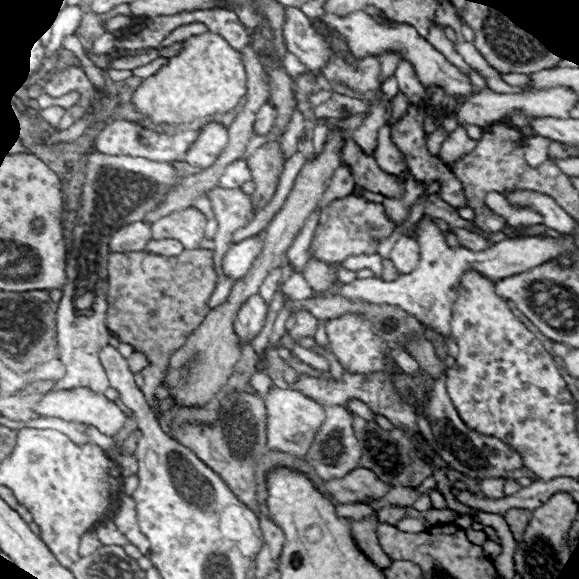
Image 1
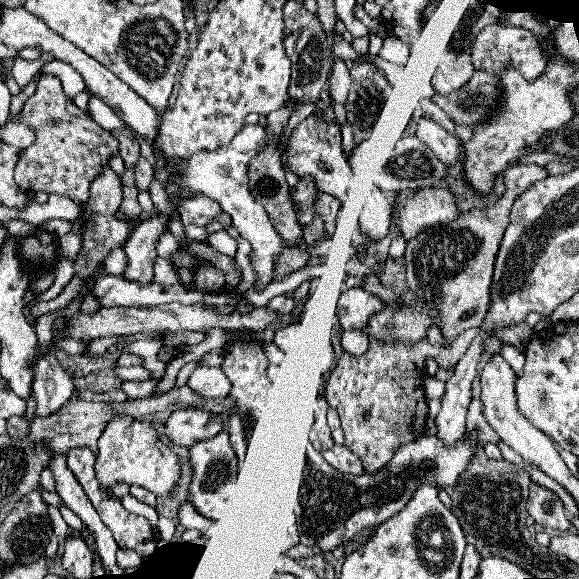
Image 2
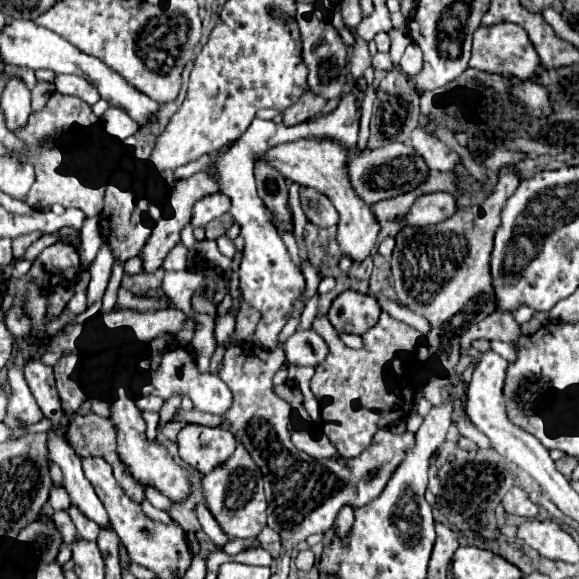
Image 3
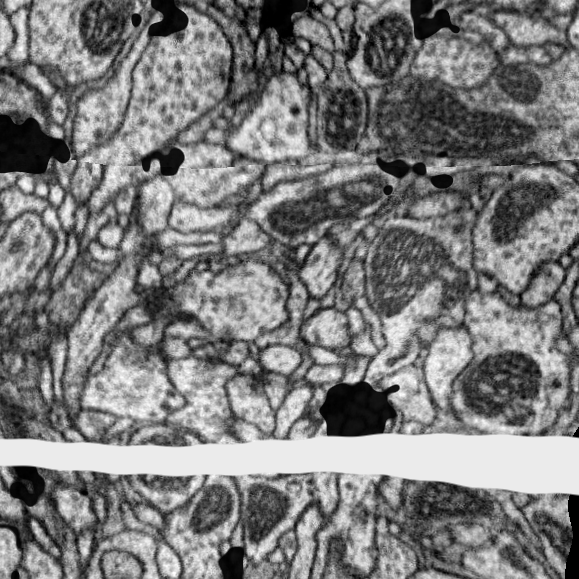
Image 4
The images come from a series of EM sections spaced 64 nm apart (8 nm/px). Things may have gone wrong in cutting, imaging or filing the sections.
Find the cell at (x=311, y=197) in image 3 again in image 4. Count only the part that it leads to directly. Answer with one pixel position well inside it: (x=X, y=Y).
(x=299, y=214)

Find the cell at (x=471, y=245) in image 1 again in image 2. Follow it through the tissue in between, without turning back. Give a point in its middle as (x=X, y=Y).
(x=145, y=171)

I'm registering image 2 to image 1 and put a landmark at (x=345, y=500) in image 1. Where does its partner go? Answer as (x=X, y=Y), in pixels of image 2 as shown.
(x=449, y=132)

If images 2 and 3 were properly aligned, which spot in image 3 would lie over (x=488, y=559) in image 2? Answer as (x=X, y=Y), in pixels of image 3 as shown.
(x=462, y=550)

